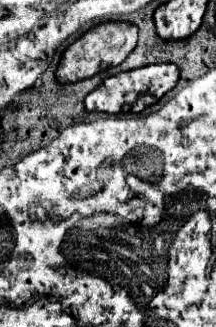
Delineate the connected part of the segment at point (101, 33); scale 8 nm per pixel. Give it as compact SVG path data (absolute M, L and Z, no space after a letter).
M103 22L81 34L63 54L55 72L57 82L69 84L69 82L79 82L85 78L91 78L107 68L119 66L127 54L135 48L137 44L137 26L129 22Z

